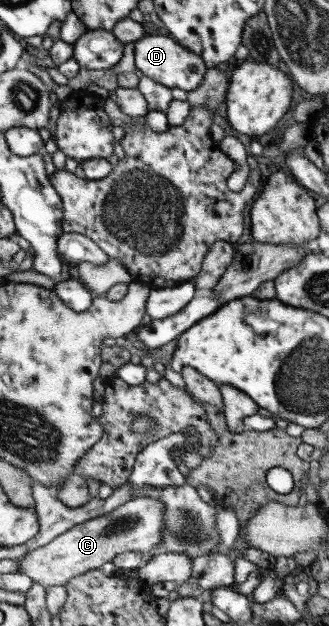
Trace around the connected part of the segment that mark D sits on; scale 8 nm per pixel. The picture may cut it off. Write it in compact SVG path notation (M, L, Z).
M158 32L143 35L134 42L134 63L143 76L164 85L168 90L180 89L184 92L195 91L208 69L200 57L175 43L168 35L160 35Z

